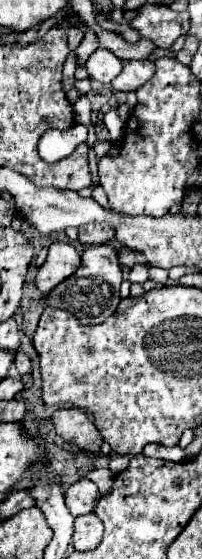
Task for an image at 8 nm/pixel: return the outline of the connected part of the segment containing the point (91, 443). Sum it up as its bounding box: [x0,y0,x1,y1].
[51,408,103,452]

